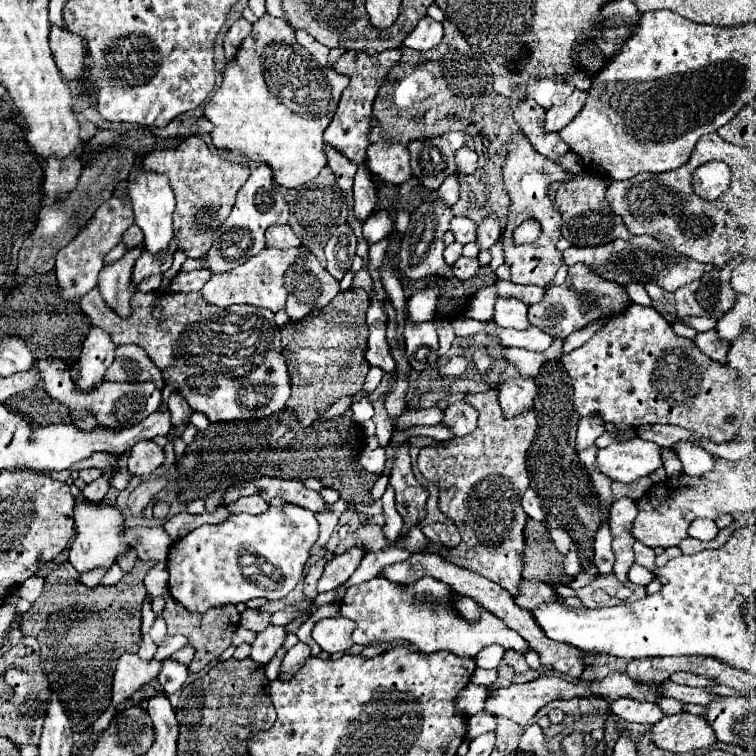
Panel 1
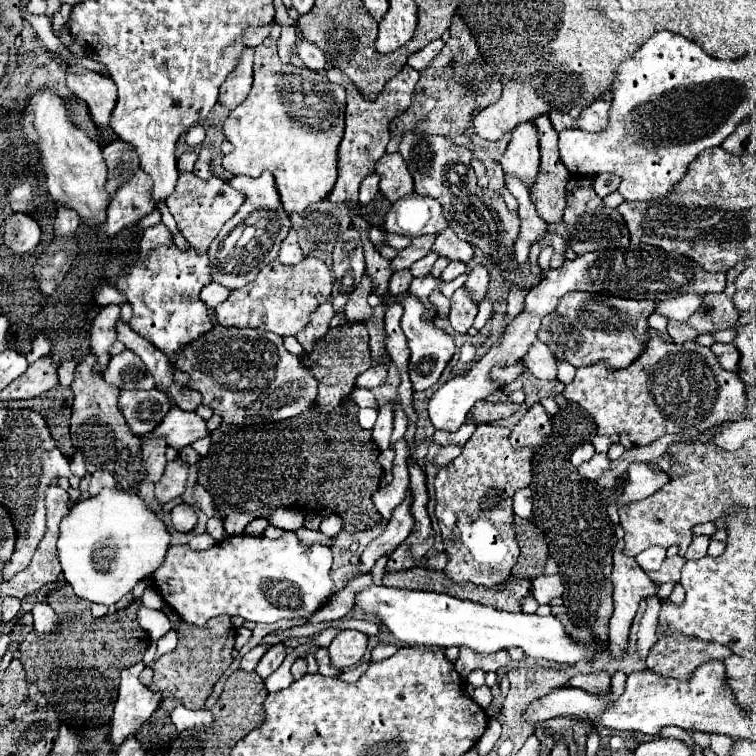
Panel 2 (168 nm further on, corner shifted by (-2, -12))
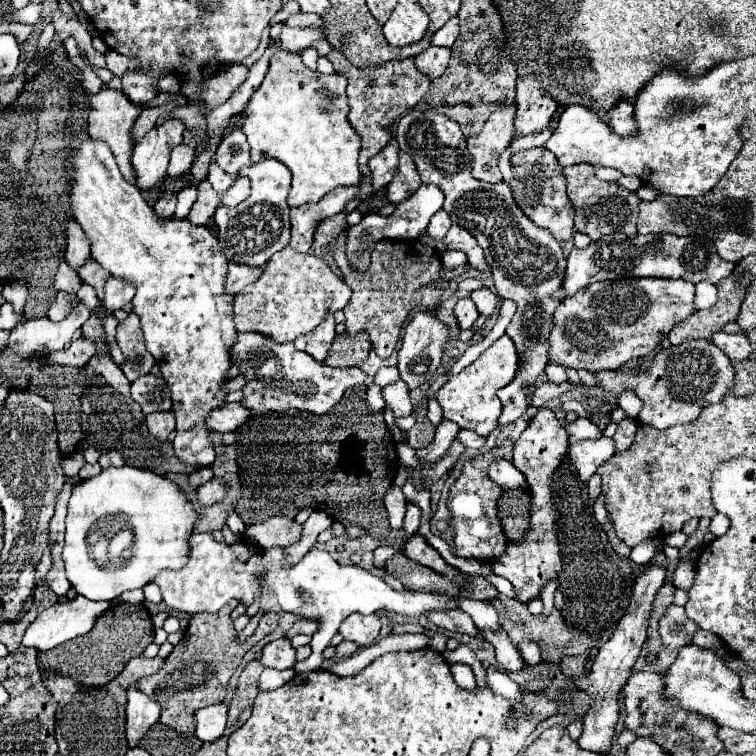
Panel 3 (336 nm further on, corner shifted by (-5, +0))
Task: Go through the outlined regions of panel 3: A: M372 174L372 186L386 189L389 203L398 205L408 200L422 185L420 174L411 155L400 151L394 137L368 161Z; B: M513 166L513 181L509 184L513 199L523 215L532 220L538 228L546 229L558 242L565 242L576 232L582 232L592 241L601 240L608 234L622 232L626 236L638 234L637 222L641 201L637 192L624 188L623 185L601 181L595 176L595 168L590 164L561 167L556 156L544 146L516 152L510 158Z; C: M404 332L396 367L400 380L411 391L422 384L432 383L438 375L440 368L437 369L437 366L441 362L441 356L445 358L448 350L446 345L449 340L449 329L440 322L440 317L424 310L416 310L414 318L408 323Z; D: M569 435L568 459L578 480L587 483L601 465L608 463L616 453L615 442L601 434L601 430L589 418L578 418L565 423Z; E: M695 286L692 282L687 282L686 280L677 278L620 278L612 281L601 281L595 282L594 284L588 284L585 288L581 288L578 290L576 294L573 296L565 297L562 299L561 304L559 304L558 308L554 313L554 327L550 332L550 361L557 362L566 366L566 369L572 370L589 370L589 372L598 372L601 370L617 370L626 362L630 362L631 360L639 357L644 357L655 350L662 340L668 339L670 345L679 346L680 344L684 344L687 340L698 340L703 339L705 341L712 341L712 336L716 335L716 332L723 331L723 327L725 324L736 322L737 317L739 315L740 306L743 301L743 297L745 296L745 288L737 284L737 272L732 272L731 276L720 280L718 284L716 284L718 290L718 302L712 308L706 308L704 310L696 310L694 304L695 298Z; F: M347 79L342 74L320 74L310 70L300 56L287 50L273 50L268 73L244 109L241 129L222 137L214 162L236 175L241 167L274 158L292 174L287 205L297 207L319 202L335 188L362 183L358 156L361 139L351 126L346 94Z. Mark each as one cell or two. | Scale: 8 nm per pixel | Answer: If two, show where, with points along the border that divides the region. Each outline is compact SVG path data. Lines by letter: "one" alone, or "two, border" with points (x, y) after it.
A: two, border (400, 151), (398, 153), (396, 173), (385, 186), (386, 188)
B: two, border (563, 167), (562, 174), (566, 181), (565, 190), (573, 207), (574, 229)
C: one
D: two, border (602, 435), (594, 439), (583, 438), (570, 443)
E: two, border (696, 310), (676, 326), (667, 337)
F: two, border (239, 129), (247, 140), (249, 158), (252, 162)

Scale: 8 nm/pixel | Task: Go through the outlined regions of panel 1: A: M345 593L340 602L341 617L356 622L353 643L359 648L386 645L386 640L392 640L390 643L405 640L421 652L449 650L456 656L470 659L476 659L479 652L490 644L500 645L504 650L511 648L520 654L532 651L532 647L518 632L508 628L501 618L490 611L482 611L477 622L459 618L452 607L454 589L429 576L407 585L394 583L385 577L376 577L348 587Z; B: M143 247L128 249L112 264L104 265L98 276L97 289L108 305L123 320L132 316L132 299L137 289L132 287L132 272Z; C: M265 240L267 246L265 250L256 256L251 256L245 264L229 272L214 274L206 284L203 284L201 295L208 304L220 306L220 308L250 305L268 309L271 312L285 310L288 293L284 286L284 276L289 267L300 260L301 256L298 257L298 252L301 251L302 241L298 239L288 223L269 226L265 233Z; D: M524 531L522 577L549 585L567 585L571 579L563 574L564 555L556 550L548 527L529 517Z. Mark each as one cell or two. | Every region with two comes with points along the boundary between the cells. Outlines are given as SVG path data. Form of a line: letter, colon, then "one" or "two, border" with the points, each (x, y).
A: one
B: one
C: two, border (267, 247), (288, 249), (298, 246), (300, 248)
D: one

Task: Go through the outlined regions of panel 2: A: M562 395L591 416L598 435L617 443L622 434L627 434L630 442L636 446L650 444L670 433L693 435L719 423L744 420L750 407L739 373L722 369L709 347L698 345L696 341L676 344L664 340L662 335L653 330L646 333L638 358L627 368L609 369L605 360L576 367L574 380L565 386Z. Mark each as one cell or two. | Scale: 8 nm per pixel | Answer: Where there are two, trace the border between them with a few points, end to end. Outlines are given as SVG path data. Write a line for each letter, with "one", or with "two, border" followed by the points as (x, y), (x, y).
A: one

